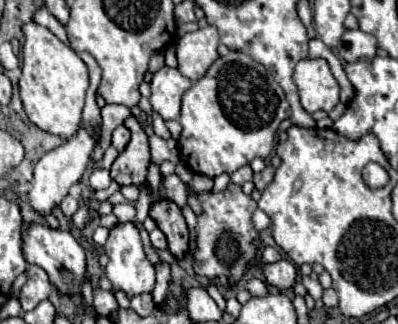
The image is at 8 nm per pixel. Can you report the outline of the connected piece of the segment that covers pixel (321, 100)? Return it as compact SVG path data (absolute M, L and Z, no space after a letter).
M308 57L302 59L294 69L294 83L300 93L300 103L308 113L314 113L320 109L330 113L340 103L340 87L336 83L326 59L308 59Z

